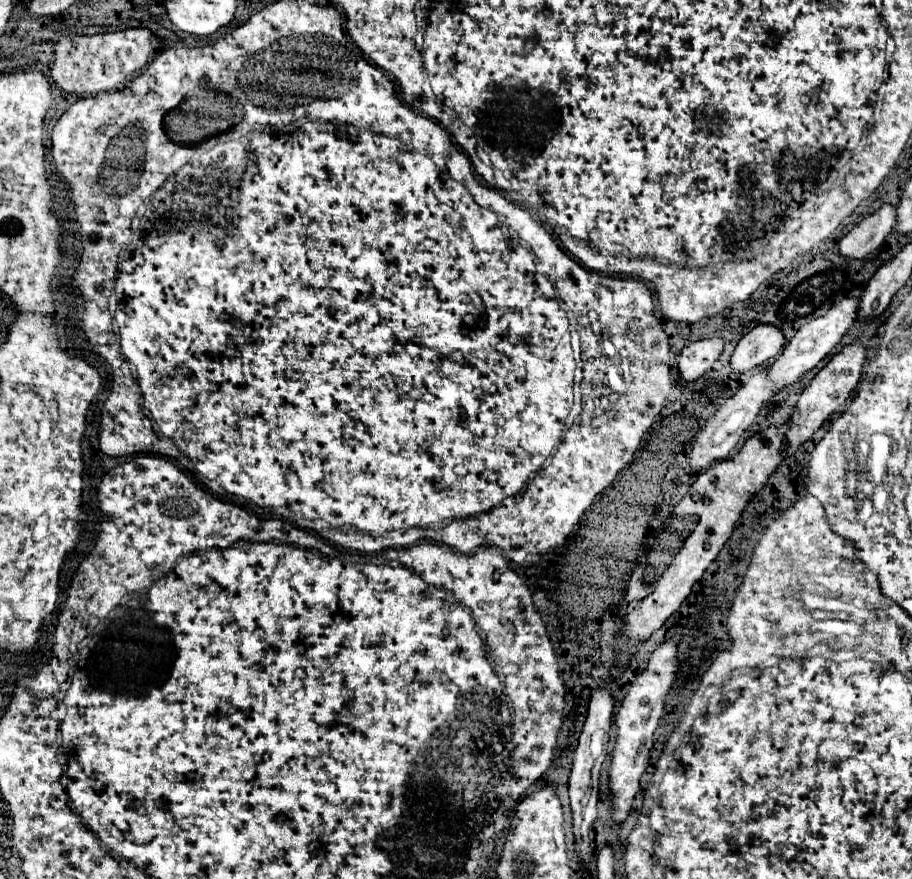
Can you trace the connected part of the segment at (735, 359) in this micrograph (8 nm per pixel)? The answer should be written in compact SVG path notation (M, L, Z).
M758 324L748 334L742 336L732 354L732 372L742 374L744 370L764 364L778 356L784 348L784 332L774 324Z

